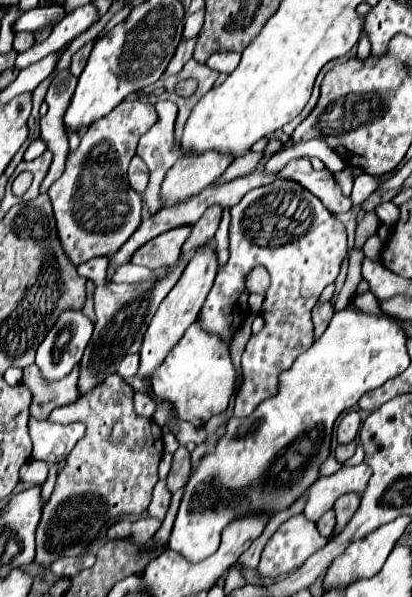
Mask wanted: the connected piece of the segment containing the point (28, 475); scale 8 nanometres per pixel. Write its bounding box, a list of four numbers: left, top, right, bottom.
[17,462,47,492]

